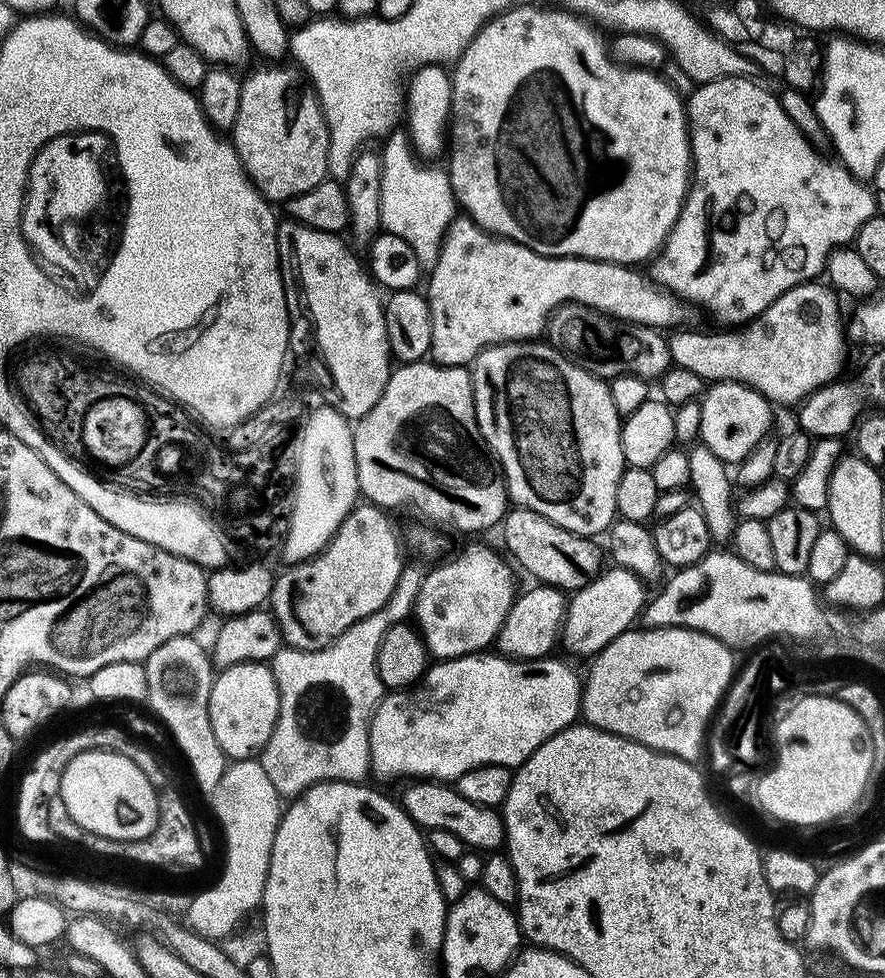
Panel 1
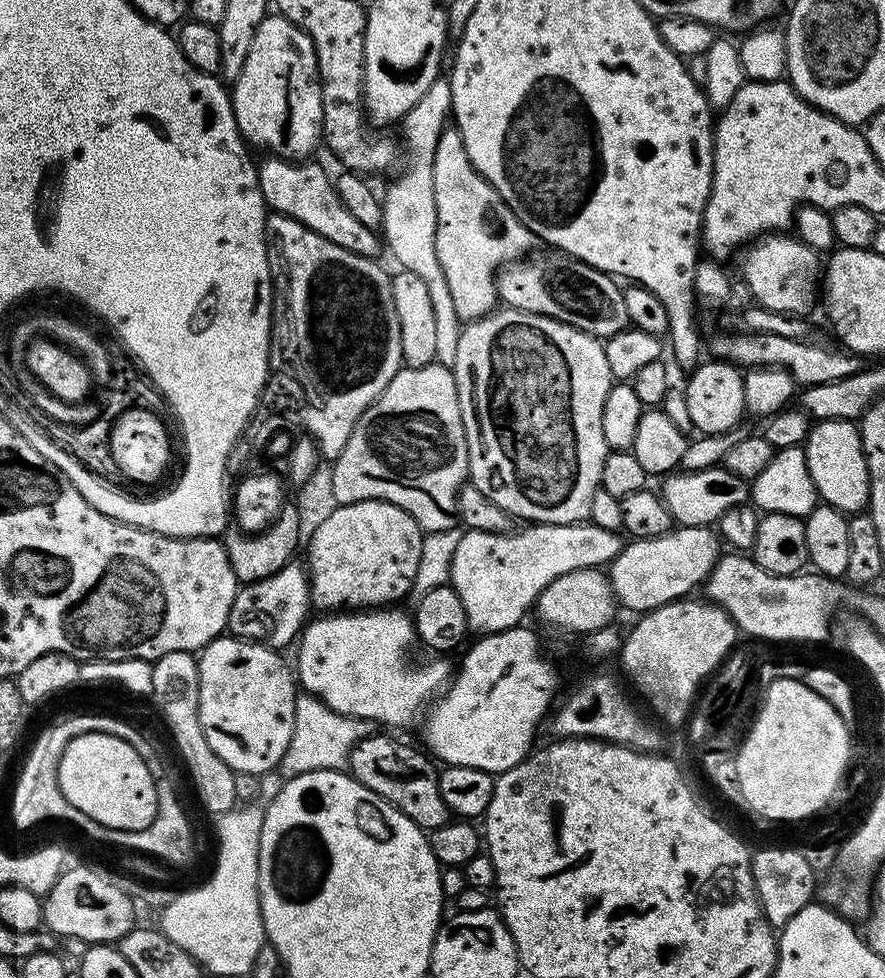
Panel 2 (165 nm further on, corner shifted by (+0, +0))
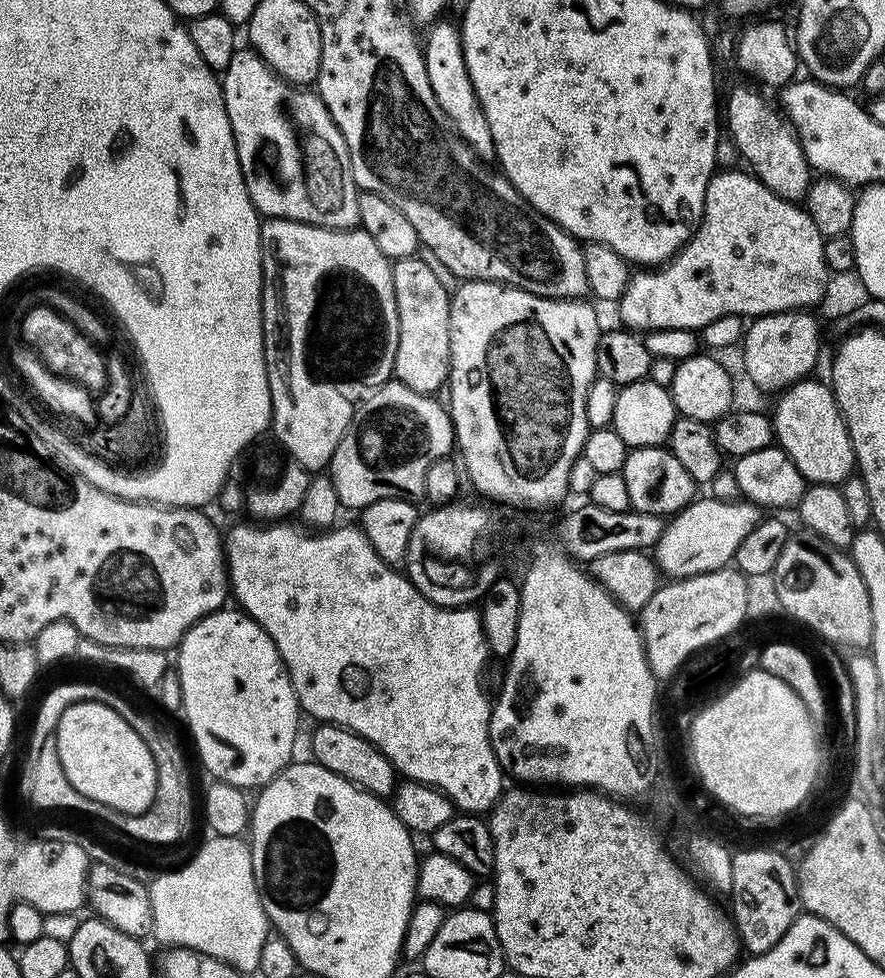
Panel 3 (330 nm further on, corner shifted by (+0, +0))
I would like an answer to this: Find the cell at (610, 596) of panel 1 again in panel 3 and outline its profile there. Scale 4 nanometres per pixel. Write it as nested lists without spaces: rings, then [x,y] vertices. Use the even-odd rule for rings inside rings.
[[[711,496],[697,498],[665,525],[662,538],[654,549],[657,568],[673,580],[727,567],[735,559],[742,540],[763,518],[763,509],[745,500],[716,500]]]

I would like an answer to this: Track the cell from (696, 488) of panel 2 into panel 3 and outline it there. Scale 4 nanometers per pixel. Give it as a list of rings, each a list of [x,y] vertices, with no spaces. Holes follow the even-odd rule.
[[[666,446],[631,449],[619,474],[625,480],[633,512],[672,518],[698,496],[696,480],[686,474],[682,462],[678,462],[678,458],[674,458],[674,454]]]

